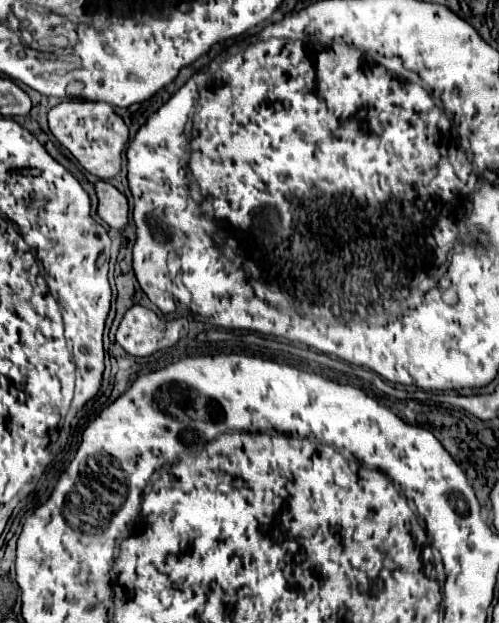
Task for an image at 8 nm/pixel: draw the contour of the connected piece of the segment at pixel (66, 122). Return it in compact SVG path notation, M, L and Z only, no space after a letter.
M80 98L62 101L48 111L48 127L58 143L64 145L78 159L78 163L98 179L112 179L120 173L122 149L128 141L128 127L110 105Z

